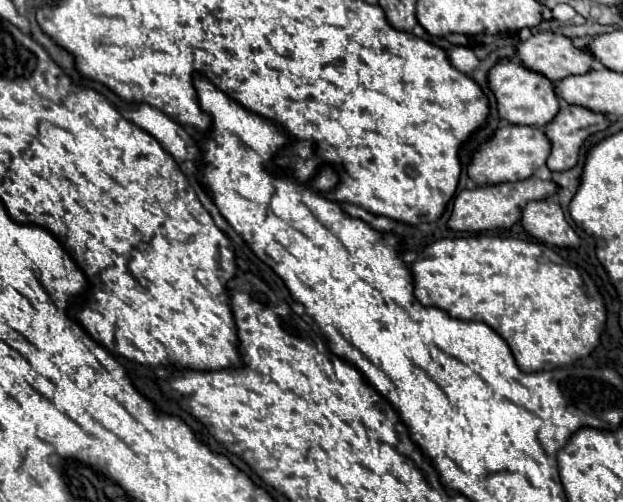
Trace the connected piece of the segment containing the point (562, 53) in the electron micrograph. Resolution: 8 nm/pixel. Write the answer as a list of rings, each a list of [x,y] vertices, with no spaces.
[[[538,32],[520,42],[516,56],[522,66],[558,82],[570,74],[582,74],[592,68],[590,56],[572,46],[570,38],[554,32]]]

